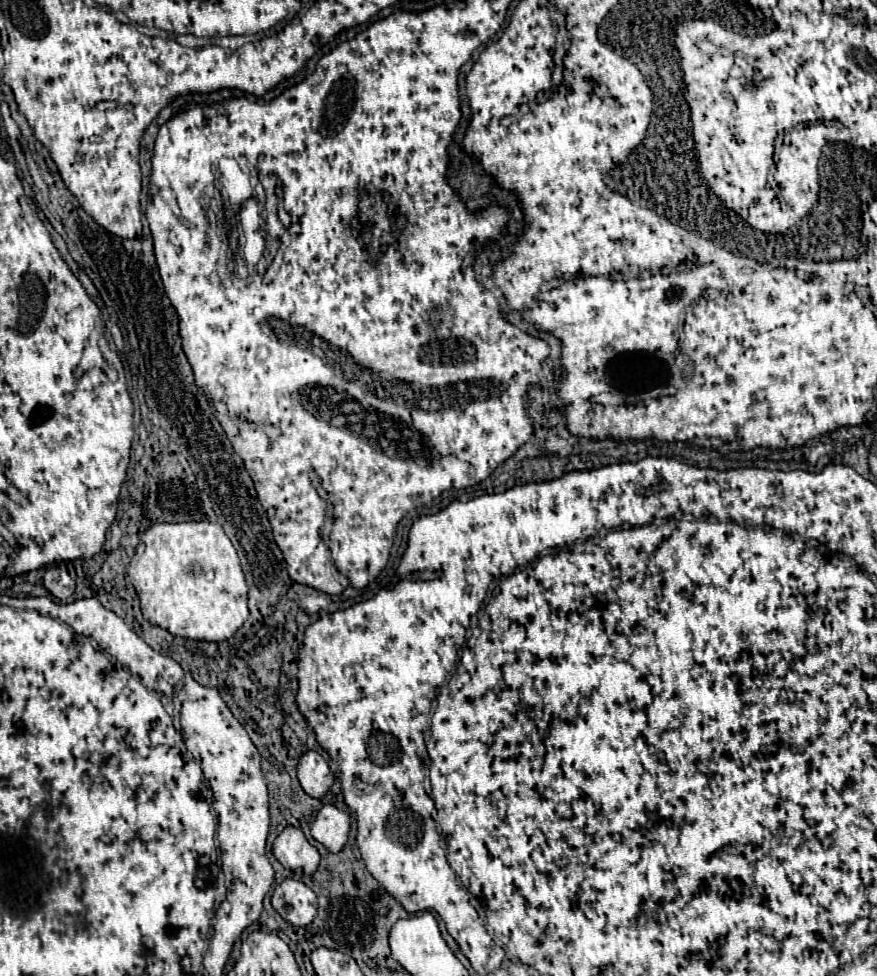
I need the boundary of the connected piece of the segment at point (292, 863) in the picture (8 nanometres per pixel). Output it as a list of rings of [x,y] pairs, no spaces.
[[[290,825],[276,837],[272,853],[286,869],[300,871],[306,875],[312,875],[320,863],[318,849],[306,841],[302,829]]]

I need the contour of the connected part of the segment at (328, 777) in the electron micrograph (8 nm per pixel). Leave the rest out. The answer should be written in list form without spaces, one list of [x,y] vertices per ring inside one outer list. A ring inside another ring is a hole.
[[[308,751],[300,757],[298,763],[298,779],[302,789],[310,797],[322,797],[334,783],[334,773],[330,765],[316,751]]]

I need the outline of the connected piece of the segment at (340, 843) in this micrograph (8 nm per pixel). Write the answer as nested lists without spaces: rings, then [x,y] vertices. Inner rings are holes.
[[[324,805],[312,825],[312,837],[332,853],[338,853],[344,847],[348,841],[348,831],[350,815],[336,809],[334,805]]]

